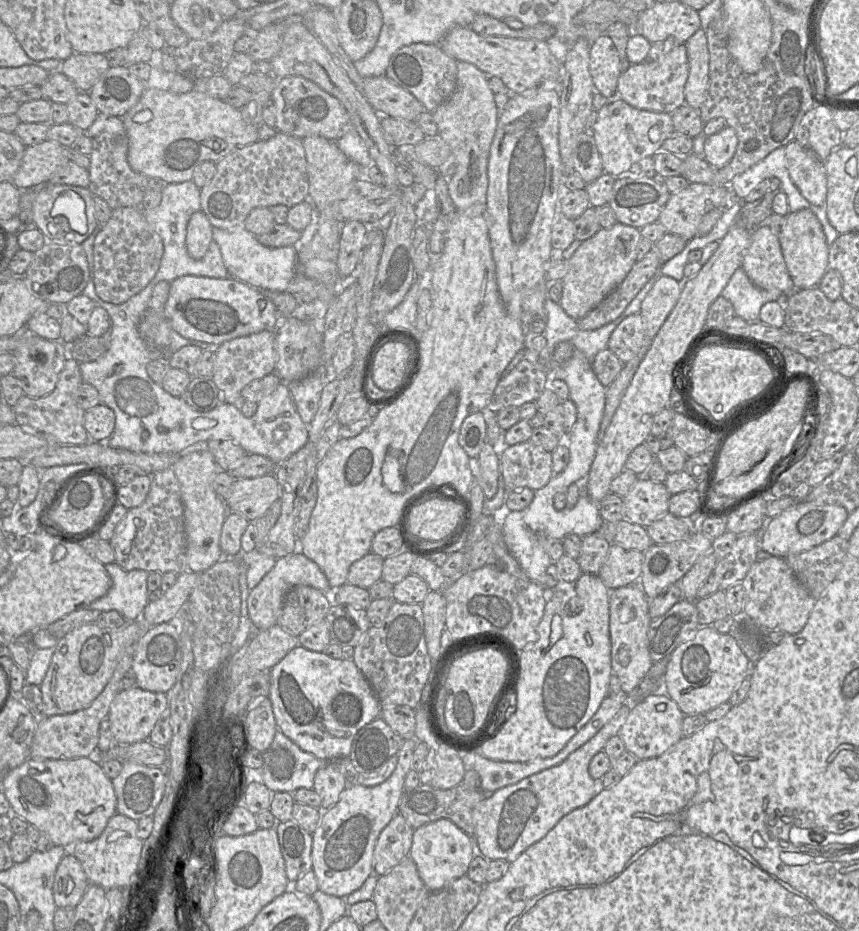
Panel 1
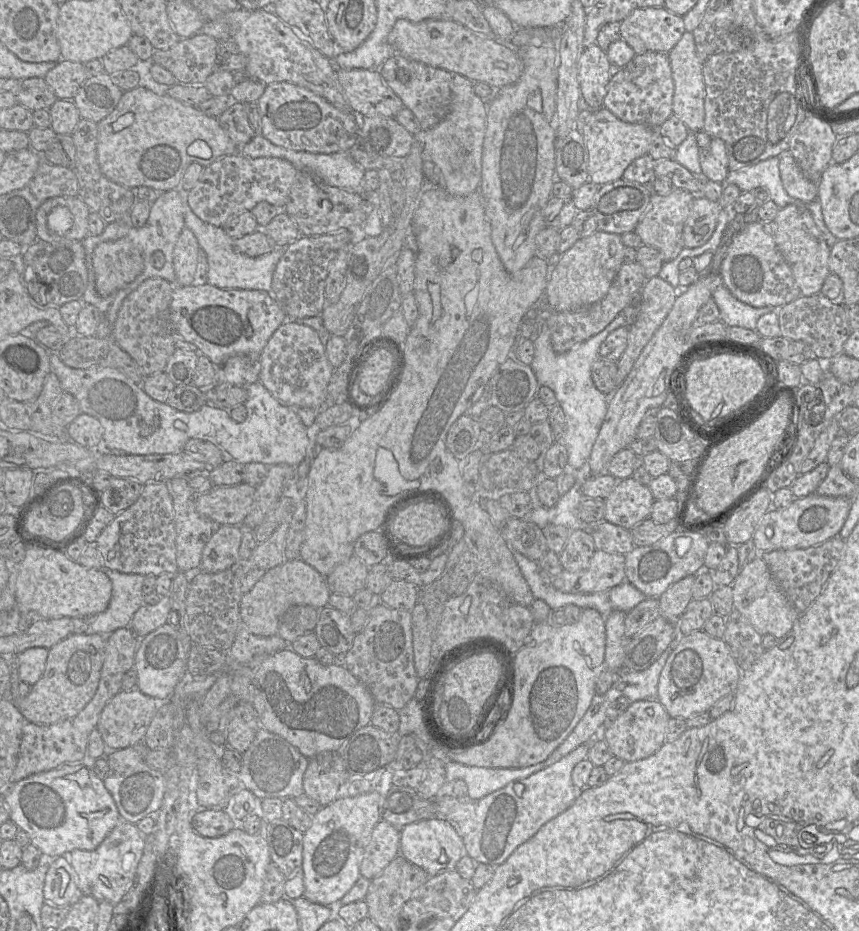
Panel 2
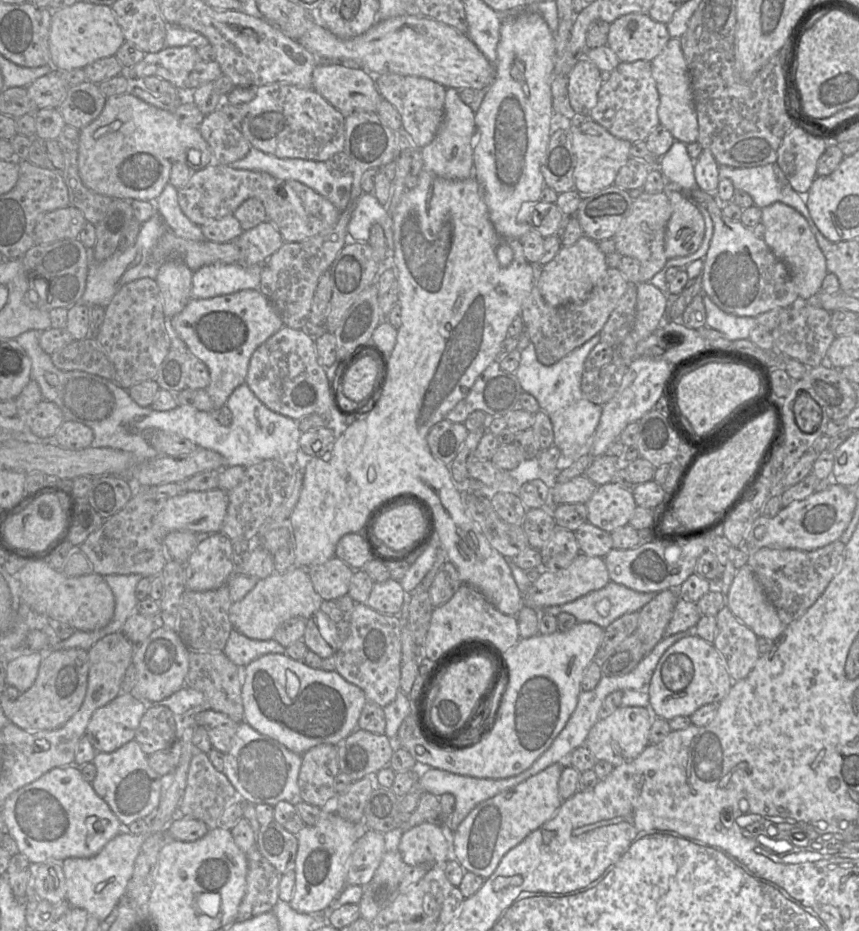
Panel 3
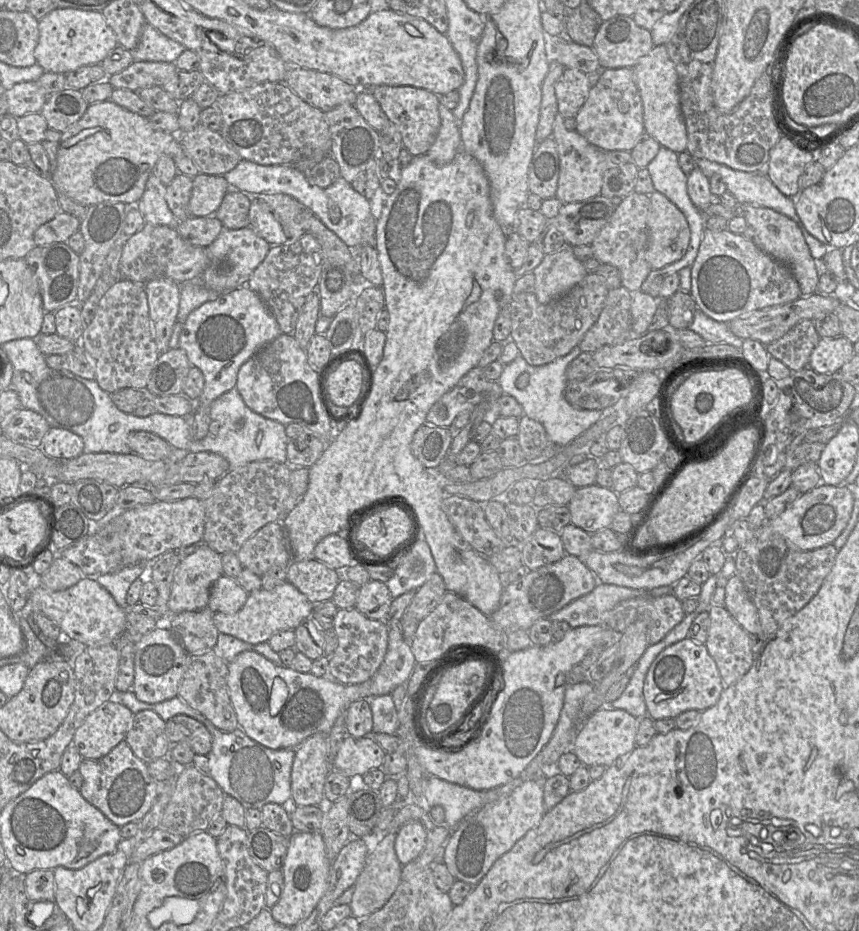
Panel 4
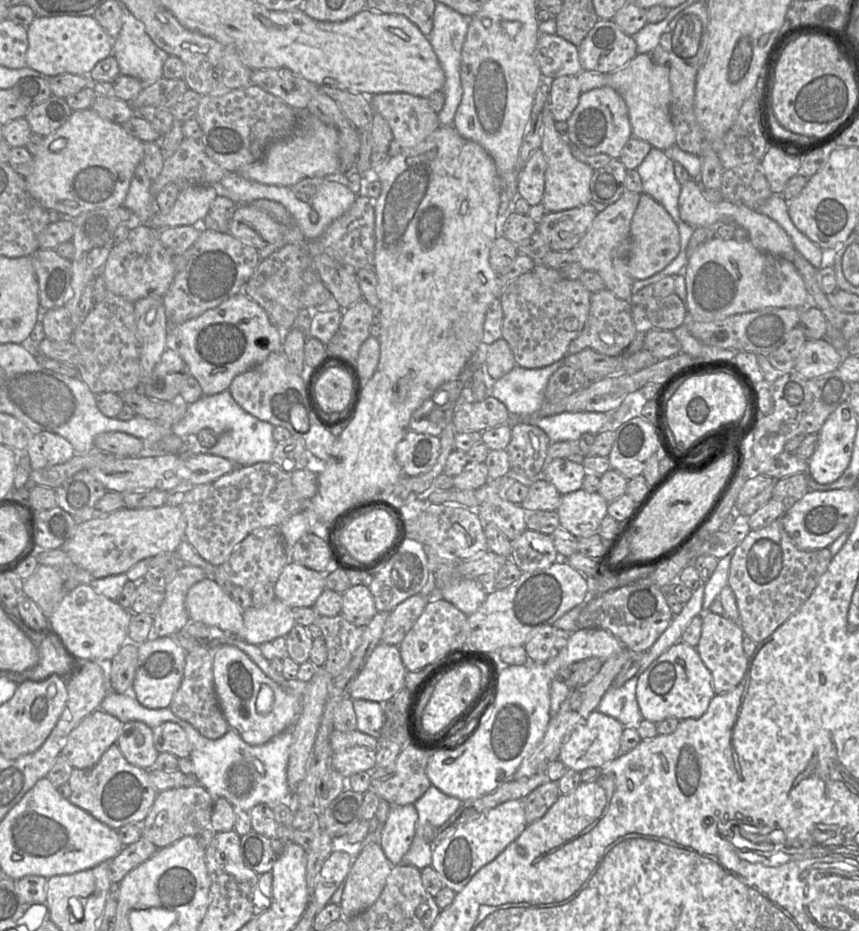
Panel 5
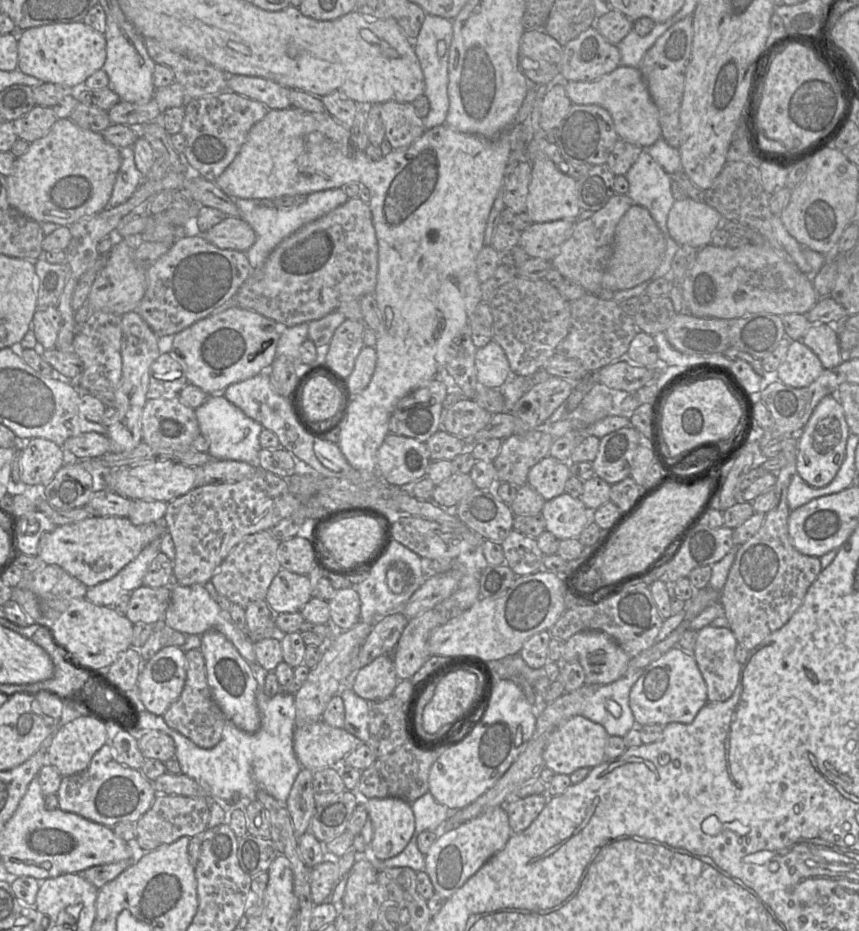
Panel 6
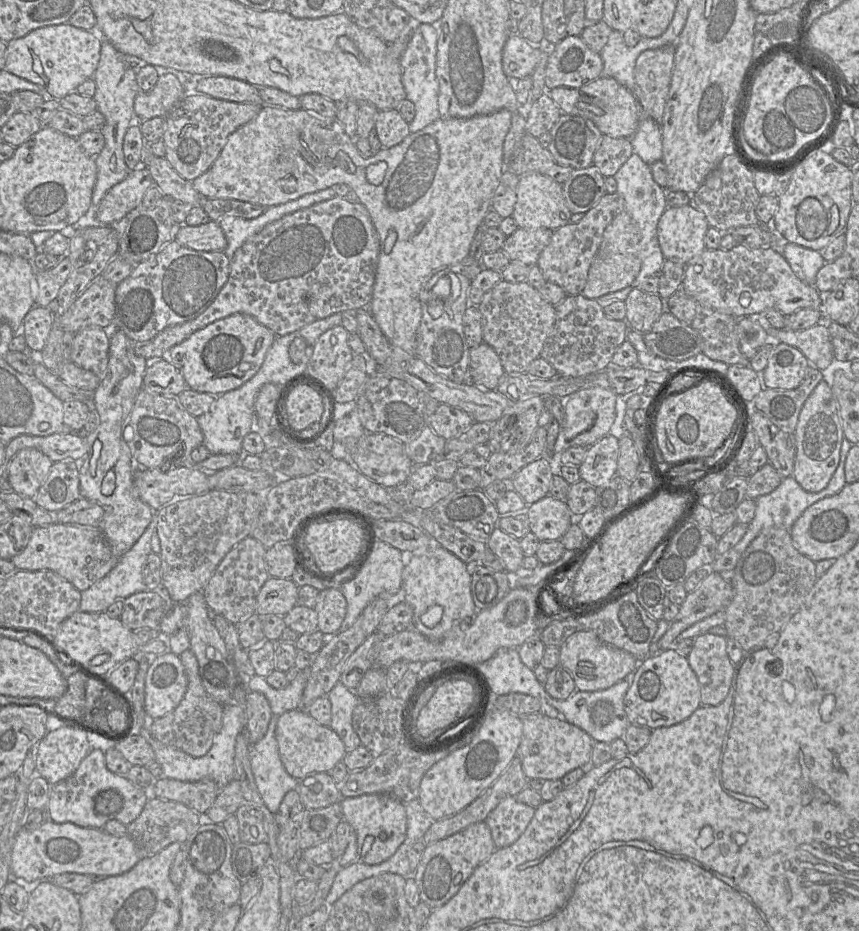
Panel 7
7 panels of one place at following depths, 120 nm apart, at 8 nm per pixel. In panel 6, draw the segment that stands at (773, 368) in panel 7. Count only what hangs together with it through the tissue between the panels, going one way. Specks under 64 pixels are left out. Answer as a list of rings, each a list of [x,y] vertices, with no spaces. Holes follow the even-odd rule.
[[[791,341],[776,377],[788,386],[803,388],[813,383],[823,370],[820,359],[809,347],[801,341]]]

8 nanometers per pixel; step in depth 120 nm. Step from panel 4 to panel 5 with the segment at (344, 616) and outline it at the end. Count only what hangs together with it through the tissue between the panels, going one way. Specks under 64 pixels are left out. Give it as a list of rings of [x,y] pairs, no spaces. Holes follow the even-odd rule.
[[[341,614],[333,617],[320,616],[313,623],[322,631],[326,644],[327,660],[323,667],[334,679],[350,663],[361,643],[365,627],[353,625]]]

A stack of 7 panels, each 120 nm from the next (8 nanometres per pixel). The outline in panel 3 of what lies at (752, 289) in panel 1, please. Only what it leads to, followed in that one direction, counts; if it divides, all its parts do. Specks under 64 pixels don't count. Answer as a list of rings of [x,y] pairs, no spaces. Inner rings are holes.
[[[703,296],[706,309],[705,326],[723,333],[729,340],[749,339],[756,326],[755,317],[728,314],[717,307],[709,297]]]

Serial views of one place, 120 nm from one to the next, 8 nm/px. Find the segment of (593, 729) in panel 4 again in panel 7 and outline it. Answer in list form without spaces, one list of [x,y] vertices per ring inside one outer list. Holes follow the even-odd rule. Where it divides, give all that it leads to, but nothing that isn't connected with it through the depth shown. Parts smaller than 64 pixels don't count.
[[[541,712],[522,716],[522,738],[517,749],[523,771],[530,781],[561,779],[570,771],[591,765],[592,749],[595,741],[581,728],[563,718],[552,718]]]

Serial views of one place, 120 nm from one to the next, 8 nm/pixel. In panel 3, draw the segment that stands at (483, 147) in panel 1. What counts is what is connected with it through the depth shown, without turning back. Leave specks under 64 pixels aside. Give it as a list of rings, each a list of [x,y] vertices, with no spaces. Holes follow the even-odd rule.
[[[448,88],[444,102],[444,119],[431,143],[421,148],[425,169],[451,180],[464,180],[474,176],[475,112],[459,97],[458,90]]]

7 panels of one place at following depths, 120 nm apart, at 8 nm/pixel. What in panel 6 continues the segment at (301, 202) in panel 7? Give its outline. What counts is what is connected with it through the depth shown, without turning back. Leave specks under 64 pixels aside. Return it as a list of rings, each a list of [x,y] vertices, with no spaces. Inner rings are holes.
[[[340,188],[327,189],[310,193],[303,203],[292,207],[275,207],[273,199],[240,199],[231,198],[239,210],[239,217],[254,230],[254,244],[245,252],[253,269],[262,266],[270,253],[285,238],[296,232],[305,224],[312,222],[335,208],[343,205],[349,197]]]

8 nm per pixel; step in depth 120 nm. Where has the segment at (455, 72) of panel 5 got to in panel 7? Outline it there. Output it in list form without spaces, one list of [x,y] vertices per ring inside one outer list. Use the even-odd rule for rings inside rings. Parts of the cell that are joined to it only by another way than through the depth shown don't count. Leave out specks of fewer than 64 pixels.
[[[421,23],[411,37],[400,59],[402,84],[406,99],[415,107],[415,116],[409,123],[410,134],[418,132],[440,118],[438,109],[439,83],[436,78],[436,51],[438,34],[432,24]]]

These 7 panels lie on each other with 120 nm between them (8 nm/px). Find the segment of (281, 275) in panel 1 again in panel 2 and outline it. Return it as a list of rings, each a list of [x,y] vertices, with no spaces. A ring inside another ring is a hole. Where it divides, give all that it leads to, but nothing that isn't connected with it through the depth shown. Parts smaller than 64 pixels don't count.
[[[184,195],[184,224],[195,236],[208,262],[207,282],[221,289],[252,289],[270,293],[273,273],[285,247],[277,247],[257,257],[246,256],[234,249],[234,239],[222,227],[208,224],[196,216],[188,206]]]

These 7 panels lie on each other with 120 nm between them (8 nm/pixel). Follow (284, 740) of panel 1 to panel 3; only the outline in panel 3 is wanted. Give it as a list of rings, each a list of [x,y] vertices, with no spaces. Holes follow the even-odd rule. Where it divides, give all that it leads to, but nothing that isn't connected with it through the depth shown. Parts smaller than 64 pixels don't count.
[[[245,721],[239,723],[232,740],[232,748],[225,754],[223,773],[236,789],[238,795],[251,804],[275,806],[280,801],[293,805],[302,801],[298,787],[298,776],[302,755],[287,749],[271,737],[261,734]]]

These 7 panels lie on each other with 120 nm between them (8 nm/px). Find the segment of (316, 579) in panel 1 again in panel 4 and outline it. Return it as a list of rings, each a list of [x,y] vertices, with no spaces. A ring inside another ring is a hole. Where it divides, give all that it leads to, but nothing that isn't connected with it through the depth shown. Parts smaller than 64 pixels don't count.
[[[285,581],[272,590],[259,589],[249,593],[244,606],[234,614],[214,613],[213,622],[220,634],[231,635],[246,643],[256,645],[267,642],[273,635],[295,630],[311,617],[313,604],[295,586]]]

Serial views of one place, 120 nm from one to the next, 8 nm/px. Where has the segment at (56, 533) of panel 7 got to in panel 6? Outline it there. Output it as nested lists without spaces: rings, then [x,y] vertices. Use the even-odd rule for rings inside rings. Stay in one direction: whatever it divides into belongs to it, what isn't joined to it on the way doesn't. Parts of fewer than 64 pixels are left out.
[[[91,516],[75,523],[56,526],[54,530],[43,535],[37,556],[46,565],[60,566],[90,588],[115,576],[135,559],[144,547],[160,540],[165,533],[167,530],[163,522],[136,526],[128,517]]]

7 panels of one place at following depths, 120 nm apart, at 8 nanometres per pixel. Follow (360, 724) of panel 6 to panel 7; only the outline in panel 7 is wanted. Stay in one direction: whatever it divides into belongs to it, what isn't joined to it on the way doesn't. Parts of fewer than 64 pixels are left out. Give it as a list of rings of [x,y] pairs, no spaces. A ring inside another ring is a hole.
[[[338,682],[327,697],[331,703],[329,727],[340,737],[347,751],[361,746],[361,740],[352,727],[352,713],[359,703],[355,692]]]

